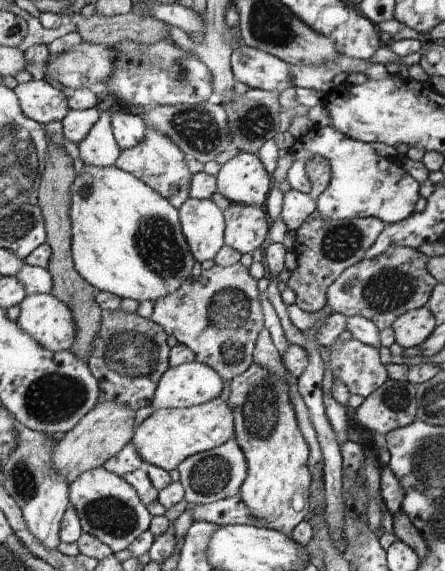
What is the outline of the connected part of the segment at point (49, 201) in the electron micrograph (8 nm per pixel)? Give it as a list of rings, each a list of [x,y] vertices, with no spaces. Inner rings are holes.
[[[48,141],[48,143],[49,152],[45,158],[45,170],[41,171],[41,190],[38,191],[38,206],[44,216],[45,231],[48,233],[46,243],[51,248],[51,259],[47,266],[53,280],[51,294],[64,301],[73,312],[78,332],[70,350],[88,362],[87,358],[93,349],[93,338],[101,327],[102,309],[95,301],[99,290],[80,276],[80,273],[75,269],[71,255],[71,220],[69,217],[71,198],[69,192],[76,172],[78,172],[79,162],[66,153],[63,144],[59,145],[52,141]]]

